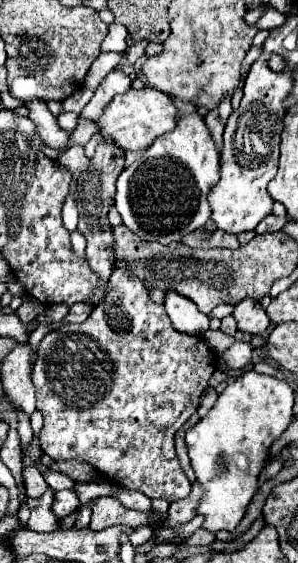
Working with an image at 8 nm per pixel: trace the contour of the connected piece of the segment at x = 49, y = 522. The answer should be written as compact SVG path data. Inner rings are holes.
M48 491L40 499L30 499L30 521L28 521L28 529L38 531L38 533L58 529L60 519L52 511L52 495L54 493Z

